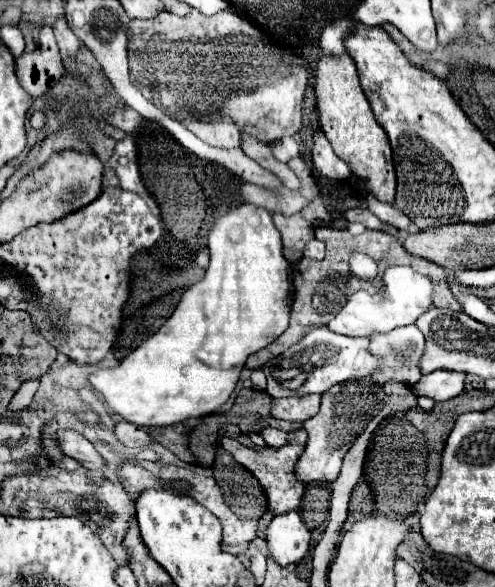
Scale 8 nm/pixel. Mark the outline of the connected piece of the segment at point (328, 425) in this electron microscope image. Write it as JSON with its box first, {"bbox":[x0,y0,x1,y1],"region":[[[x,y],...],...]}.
{"bbox":[296,378,386,484],"region":[[[368,378],[342,382],[332,386],[322,394],[320,412],[304,422],[304,430],[308,432],[306,448],[296,464],[296,476],[310,484],[310,482],[332,482],[340,474],[342,458],[354,440],[364,432],[368,422],[384,408],[386,392],[382,386],[374,384]]]}

